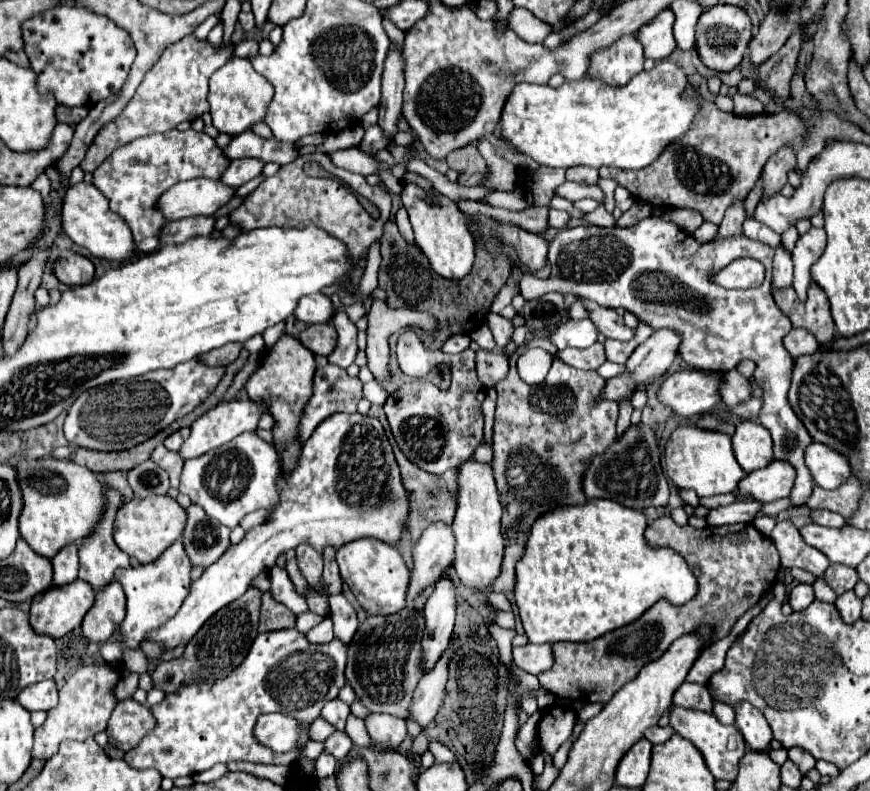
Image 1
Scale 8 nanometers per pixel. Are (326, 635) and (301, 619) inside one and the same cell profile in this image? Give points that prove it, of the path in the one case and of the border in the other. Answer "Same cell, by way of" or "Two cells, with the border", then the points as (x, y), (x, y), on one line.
Two cells, with the border (306, 634), (314, 626), (320, 624), (323, 618)

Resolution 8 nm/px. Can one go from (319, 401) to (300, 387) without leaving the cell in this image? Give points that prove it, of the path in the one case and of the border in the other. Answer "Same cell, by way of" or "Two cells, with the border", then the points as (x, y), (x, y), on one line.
Two cells, with the border (301, 446), (297, 439), (298, 422), (302, 417), (307, 401), (312, 395), (313, 377), (317, 367)

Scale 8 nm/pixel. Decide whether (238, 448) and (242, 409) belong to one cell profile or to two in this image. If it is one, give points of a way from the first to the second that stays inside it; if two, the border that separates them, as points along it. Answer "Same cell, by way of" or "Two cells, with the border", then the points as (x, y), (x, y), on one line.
Two cells, with the border (211, 450), (219, 448), (222, 444), (227, 444), (230, 440), (236, 438), (238, 434), (242, 434), (242, 432), (256, 431)

